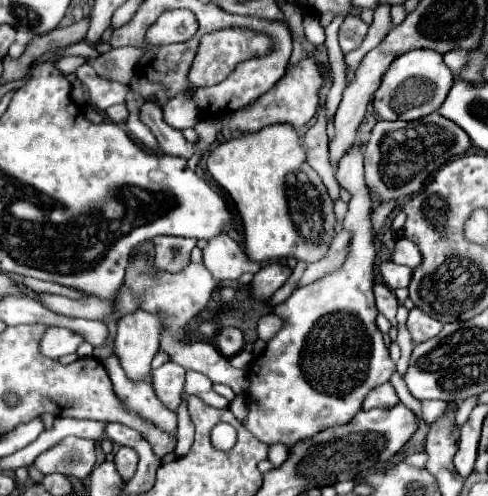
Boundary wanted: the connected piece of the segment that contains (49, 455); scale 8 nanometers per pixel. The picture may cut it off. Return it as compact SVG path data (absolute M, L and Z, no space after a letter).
M65 437L55 447L43 451L35 467L41 473L63 473L83 479L95 465L95 441L81 437Z

